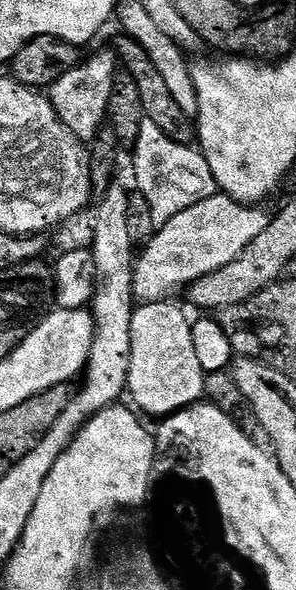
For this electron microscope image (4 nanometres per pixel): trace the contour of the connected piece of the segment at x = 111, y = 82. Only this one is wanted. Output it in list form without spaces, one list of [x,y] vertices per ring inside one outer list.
[[[108,51],[108,53],[96,53],[87,61],[88,58],[64,73],[62,79],[53,83],[50,87],[50,100],[62,123],[66,123],[70,131],[74,131],[79,141],[92,143],[99,138],[109,120],[108,108],[112,90],[116,88],[118,80],[118,72],[116,73],[118,58],[115,52]]]

